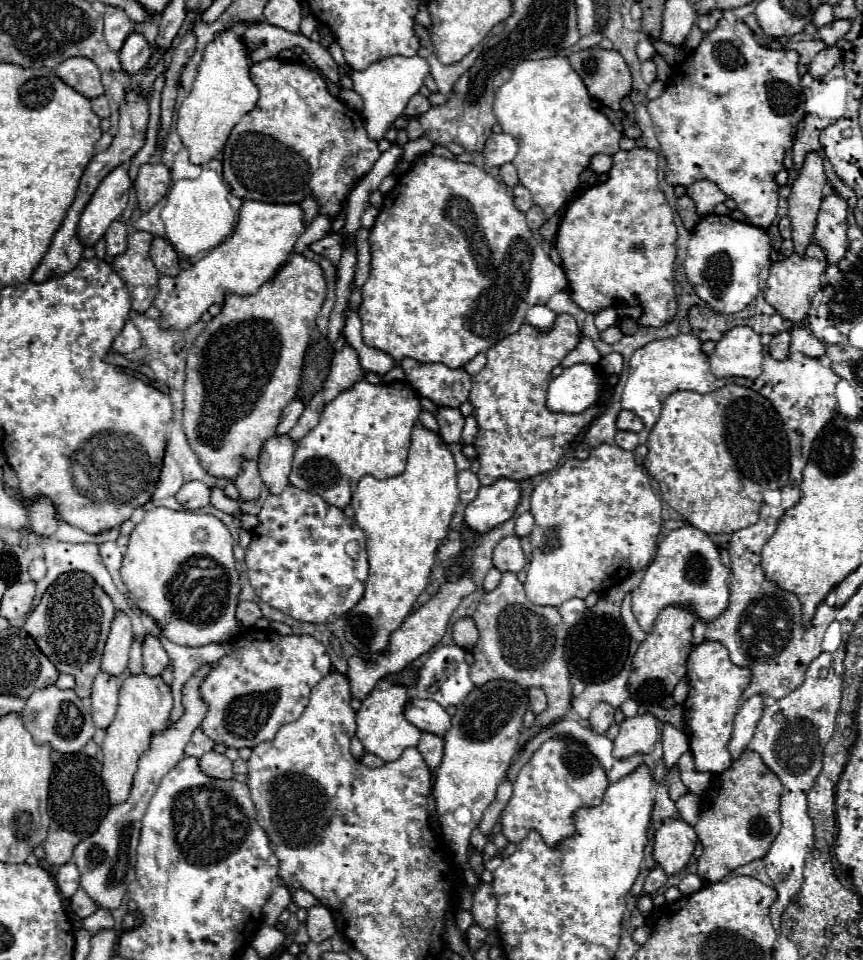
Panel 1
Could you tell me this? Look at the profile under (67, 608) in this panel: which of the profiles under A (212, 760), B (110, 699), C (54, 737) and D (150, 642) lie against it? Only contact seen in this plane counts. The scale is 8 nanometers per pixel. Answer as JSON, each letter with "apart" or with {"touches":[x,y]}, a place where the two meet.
{"A":"apart","B":{"touches":[92,684]},"C":{"touches":[78,694]},"D":"apart"}

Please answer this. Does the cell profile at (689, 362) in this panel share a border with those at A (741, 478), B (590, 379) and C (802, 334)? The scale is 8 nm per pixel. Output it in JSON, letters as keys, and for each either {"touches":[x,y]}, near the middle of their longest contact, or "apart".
{"A":{"touches":[673,392]},"B":"apart","C":"apart"}

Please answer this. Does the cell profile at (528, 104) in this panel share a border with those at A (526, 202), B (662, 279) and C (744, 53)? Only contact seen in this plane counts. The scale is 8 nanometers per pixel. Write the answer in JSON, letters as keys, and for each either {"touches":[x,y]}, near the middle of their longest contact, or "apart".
{"A":{"touches":[529,191]},"B":{"touches":[569,201]},"C":"apart"}

